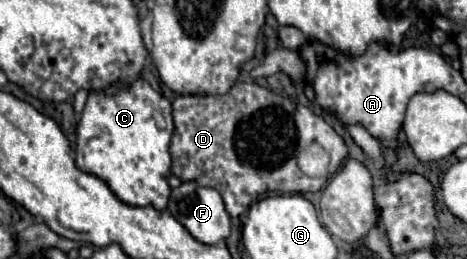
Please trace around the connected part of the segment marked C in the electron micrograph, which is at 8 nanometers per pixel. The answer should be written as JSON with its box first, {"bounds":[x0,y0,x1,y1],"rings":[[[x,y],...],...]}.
{"bounds":[76,77,172,211],"rings":[[[138,77],[132,83],[110,83],[88,95],[76,129],[76,165],[84,173],[108,183],[120,201],[138,207],[152,205],[166,211],[170,199],[168,147],[172,133],[172,103],[154,91],[148,81]]]}

